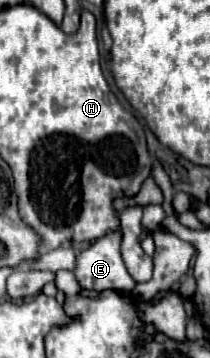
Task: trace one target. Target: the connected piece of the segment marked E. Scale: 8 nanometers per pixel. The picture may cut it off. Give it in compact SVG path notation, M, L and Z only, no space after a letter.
M110 232L78 254L74 274L83 289L98 292L116 290L124 294L132 292L136 282L122 262L120 240L120 232Z

